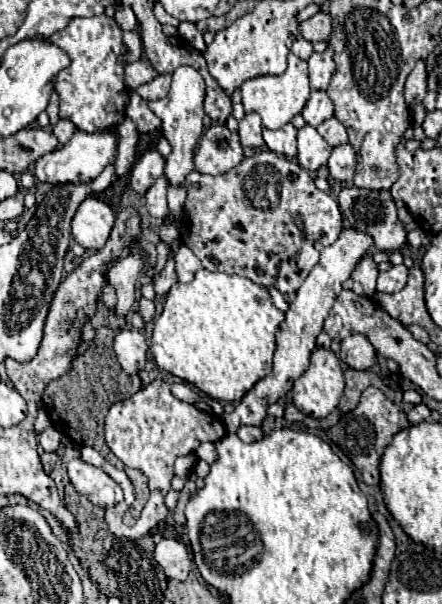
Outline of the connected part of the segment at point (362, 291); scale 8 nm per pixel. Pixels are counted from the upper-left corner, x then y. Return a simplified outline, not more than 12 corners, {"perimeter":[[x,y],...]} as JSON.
{"perimeter":[[366,256],[352,272],[354,292],[372,298],[376,262]]}

